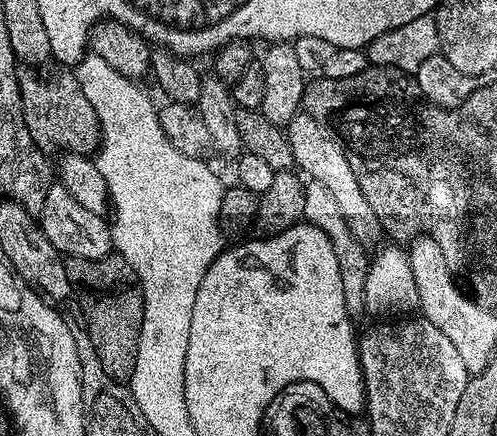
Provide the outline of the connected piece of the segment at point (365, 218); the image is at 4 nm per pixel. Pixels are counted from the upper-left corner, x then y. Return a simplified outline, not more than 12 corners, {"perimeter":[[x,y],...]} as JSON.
{"perimeter":[[287,122],[295,167],[333,193],[357,241],[374,248],[381,221],[332,129]]}

